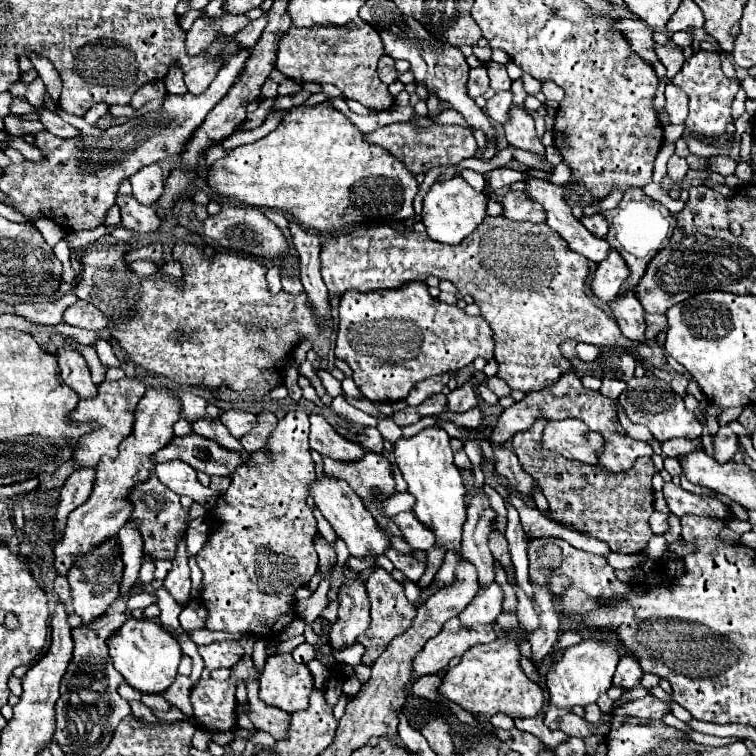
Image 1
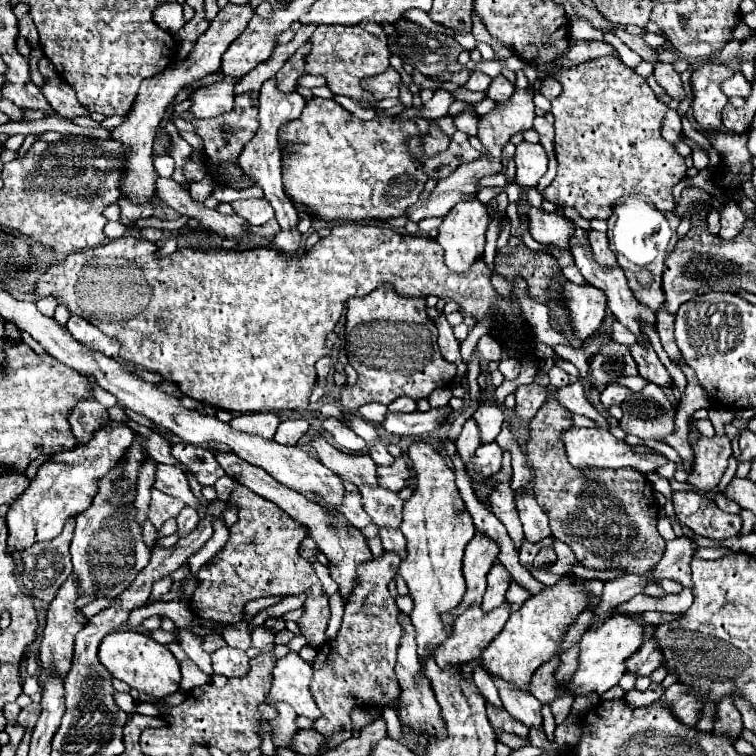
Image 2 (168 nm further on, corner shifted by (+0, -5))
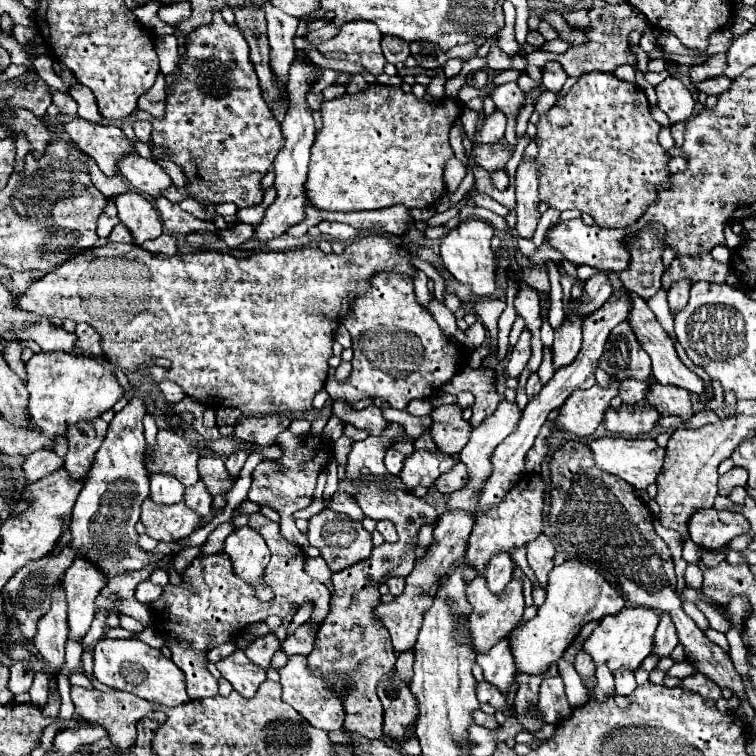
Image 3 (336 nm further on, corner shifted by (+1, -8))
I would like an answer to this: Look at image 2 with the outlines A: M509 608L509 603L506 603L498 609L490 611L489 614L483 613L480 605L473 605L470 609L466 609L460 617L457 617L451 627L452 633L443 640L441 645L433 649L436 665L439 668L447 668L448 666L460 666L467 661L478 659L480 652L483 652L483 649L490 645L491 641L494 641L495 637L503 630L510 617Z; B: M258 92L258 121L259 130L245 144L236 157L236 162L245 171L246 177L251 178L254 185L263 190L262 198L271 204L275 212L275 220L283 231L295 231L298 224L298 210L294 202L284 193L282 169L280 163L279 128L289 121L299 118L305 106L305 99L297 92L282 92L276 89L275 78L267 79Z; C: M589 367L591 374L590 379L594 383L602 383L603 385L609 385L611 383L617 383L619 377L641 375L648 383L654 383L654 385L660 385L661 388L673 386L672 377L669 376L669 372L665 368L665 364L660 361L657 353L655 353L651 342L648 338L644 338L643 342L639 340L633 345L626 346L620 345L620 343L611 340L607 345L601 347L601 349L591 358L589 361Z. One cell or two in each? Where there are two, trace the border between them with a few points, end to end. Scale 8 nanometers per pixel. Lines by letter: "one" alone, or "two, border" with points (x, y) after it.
A: one
B: one
C: two, border (629, 346), (628, 349), (637, 366), (638, 373)

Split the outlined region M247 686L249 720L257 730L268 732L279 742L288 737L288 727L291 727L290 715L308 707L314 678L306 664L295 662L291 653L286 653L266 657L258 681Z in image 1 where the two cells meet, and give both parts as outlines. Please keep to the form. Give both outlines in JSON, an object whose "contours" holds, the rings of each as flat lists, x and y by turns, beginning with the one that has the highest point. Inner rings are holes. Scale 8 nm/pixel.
{"contours":[[[291,653,266,657,258,683,263,703,290,715,306,710,314,688,313,674,306,664,295,662]],[[258,681,247,685,248,718,257,730,264,730,277,742,288,737,288,727,291,727,290,714,263,703,259,697,260,683]]]}

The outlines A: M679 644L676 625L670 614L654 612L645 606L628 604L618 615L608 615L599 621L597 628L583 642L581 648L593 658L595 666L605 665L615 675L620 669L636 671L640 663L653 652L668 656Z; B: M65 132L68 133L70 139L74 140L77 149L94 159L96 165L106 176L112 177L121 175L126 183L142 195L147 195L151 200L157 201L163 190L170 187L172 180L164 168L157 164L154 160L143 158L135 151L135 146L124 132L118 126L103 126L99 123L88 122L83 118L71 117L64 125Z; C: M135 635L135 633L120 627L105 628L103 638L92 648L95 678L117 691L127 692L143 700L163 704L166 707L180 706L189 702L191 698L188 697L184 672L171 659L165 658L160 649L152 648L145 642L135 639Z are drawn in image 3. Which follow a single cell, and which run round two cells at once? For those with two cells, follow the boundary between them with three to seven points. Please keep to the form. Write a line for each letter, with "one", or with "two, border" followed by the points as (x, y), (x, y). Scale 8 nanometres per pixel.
A: two, border (660, 615), (654, 633), (653, 651)
B: two, border (134, 151), (125, 153), (116, 162), (119, 174)
C: two, border (103, 638), (118, 638), (133, 638)

